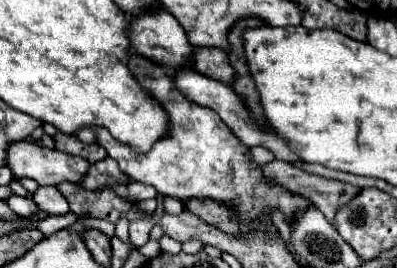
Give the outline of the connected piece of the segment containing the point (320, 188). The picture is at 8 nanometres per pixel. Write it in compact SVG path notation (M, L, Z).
M280 160L264 164L262 170L276 184L310 198L312 204L326 216L326 220L334 228L336 228L336 222L334 222L336 212L342 206L346 206L352 198L356 198L362 190L362 188L356 188L356 186L346 184L346 182L328 180L328 178L318 176L318 174L310 174L302 168L296 168L288 162L280 162Z

